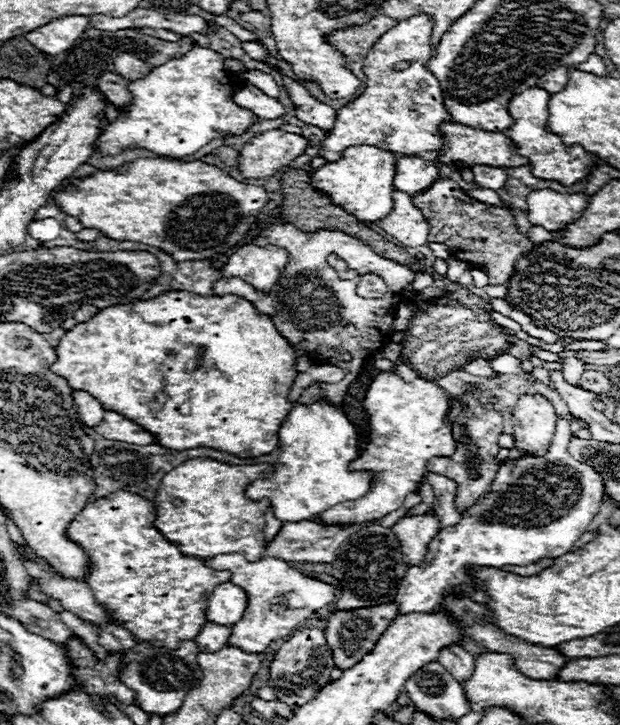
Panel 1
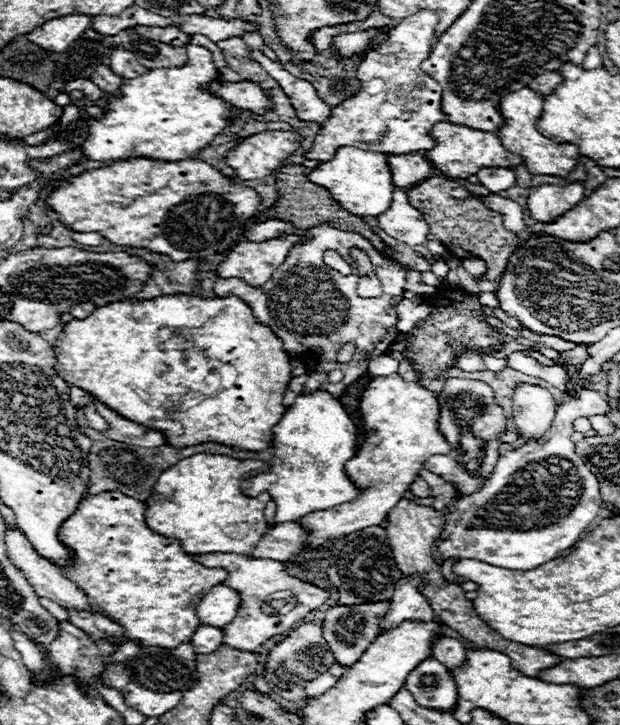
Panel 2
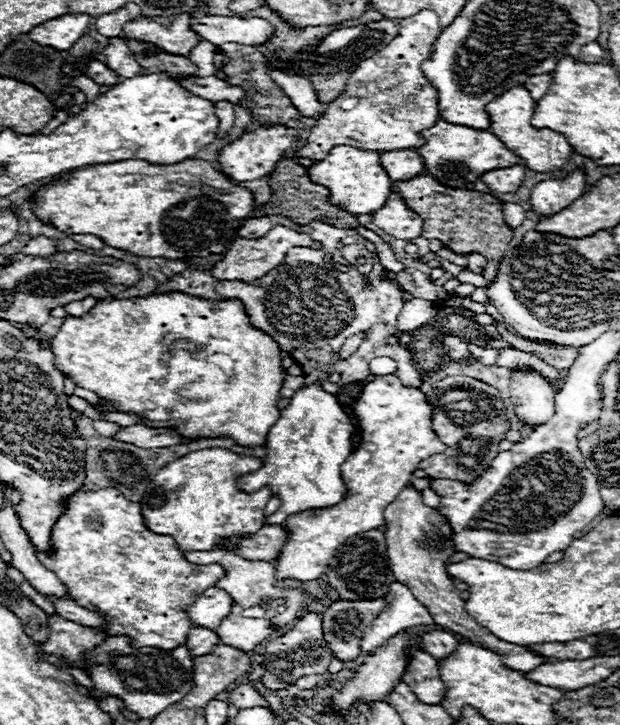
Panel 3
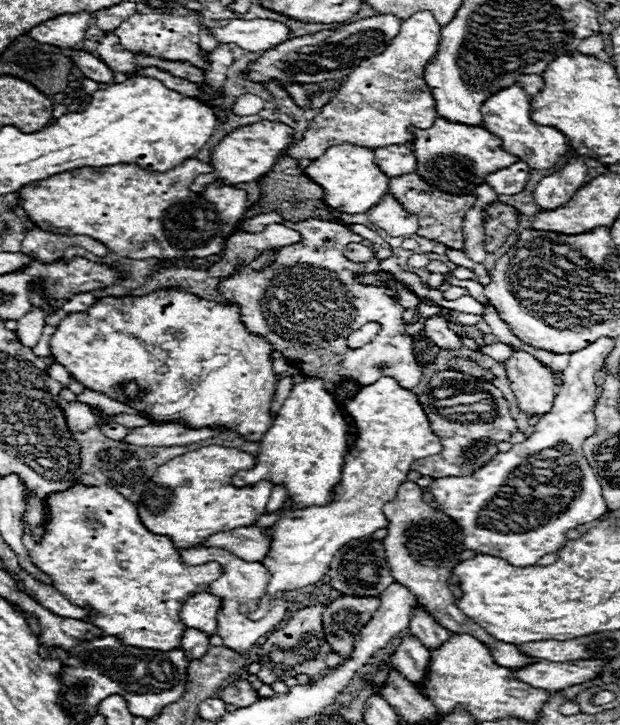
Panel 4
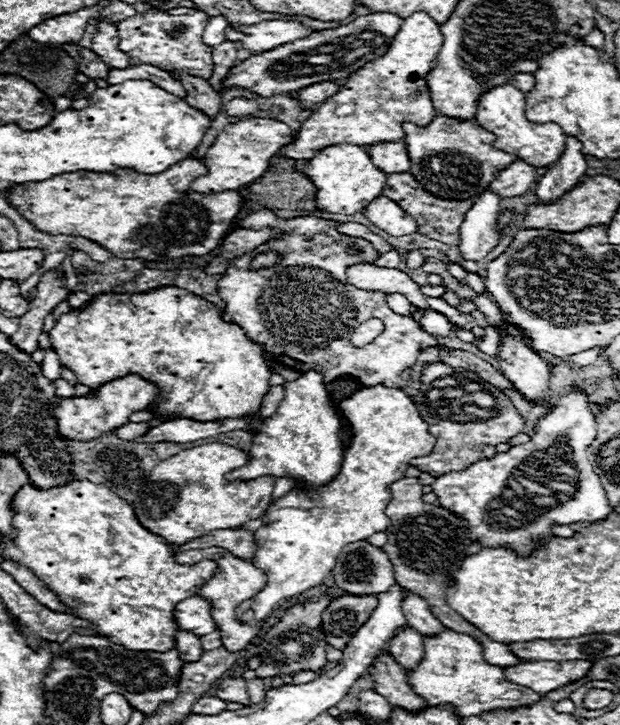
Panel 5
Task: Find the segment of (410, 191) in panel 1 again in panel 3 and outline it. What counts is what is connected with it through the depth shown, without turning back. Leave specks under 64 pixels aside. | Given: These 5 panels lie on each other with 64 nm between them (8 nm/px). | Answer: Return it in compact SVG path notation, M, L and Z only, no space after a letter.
M386 150L380 152L380 164L390 172L392 180L408 180L410 176L418 176L424 172L424 164L416 150Z

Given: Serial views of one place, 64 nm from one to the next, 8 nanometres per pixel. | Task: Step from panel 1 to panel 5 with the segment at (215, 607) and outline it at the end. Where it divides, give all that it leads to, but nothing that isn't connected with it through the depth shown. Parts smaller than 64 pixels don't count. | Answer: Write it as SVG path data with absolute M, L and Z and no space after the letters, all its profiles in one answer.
M192 596L190 600L182 600L182 604L176 604L174 620L182 630L196 636L204 636L216 630L216 622L210 616L210 604L200 596Z

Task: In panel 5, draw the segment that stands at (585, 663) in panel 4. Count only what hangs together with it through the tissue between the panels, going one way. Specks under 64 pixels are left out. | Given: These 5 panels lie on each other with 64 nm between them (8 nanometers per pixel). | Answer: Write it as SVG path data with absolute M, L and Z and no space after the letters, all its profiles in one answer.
M586 660L521 662L504 668L506 680L518 686L526 686L538 694L546 694L552 688L566 686L568 682L580 680L590 670Z

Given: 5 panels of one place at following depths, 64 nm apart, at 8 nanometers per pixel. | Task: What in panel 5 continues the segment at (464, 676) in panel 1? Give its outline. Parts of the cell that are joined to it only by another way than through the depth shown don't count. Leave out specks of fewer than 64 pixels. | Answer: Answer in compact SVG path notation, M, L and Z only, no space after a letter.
M404 590L404 598L402 598L402 612L408 620L408 624L412 628L416 628L422 636L430 636L430 634L438 634L442 630L442 624L434 618L434 614L430 612L428 608L428 602L410 592L410 590Z

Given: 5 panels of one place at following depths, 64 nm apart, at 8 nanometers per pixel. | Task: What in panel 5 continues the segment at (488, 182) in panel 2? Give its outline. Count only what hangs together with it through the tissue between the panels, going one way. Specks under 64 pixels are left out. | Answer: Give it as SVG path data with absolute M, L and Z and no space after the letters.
M516 160L498 174L498 180L494 180L494 184L490 186L490 192L498 194L500 198L514 198L528 192L534 182L536 168L526 164L524 160Z

